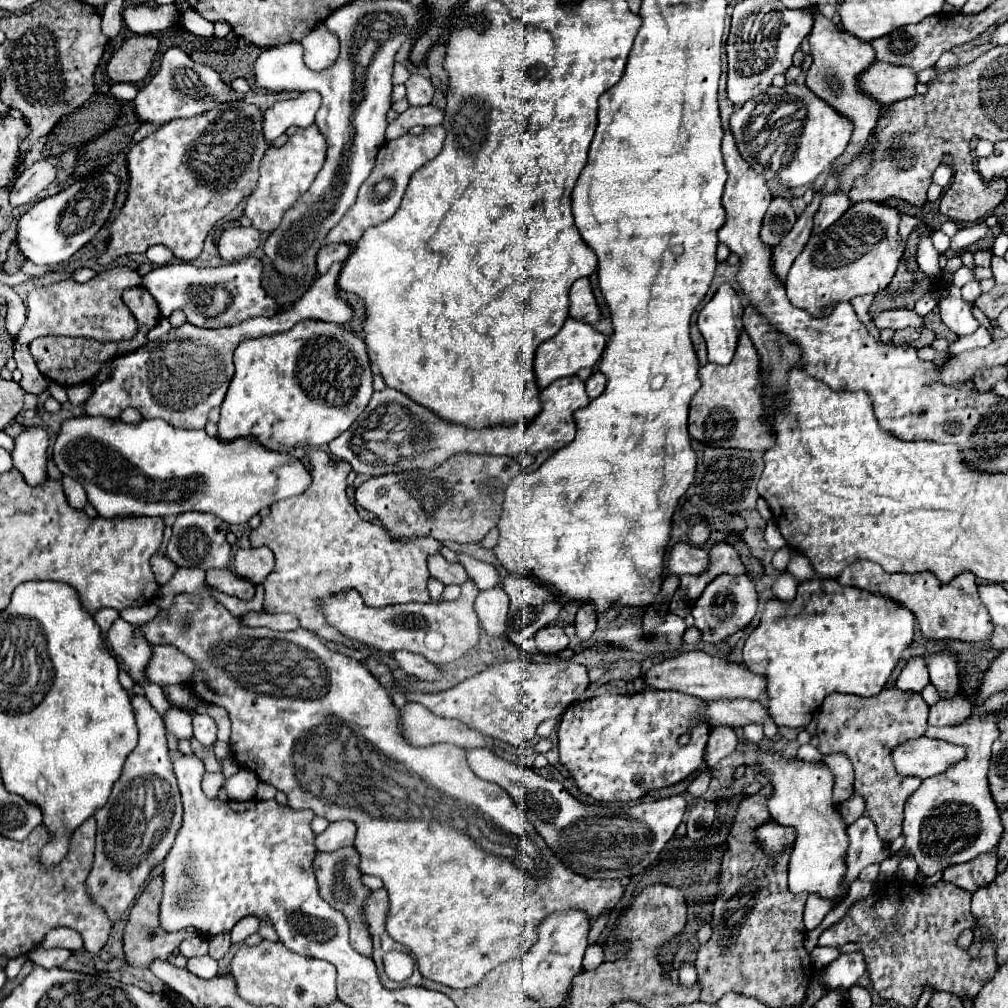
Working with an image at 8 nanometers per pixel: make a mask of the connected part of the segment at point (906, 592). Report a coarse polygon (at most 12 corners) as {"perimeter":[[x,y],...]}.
{"perimeter":[[870,561],[840,585],[892,597],[926,639],[988,641],[974,573],[887,573]]}

